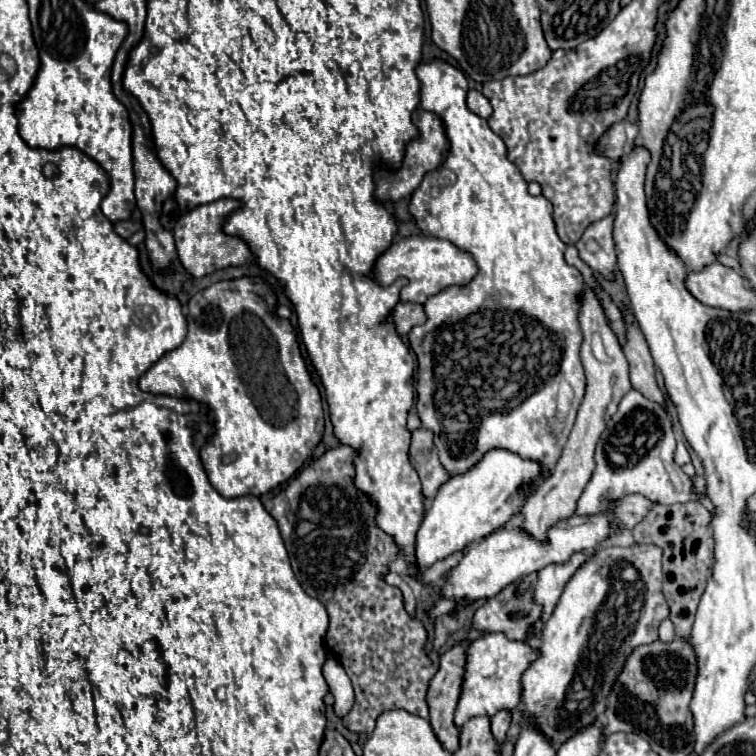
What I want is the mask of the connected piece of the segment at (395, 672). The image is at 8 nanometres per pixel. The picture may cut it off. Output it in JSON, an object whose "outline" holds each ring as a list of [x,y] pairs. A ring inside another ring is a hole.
{"outline":[[[337,445],[319,459],[313,459],[307,469],[301,469],[287,487],[273,497],[271,515],[279,523],[297,581],[309,597],[321,599],[329,613],[325,647],[343,665],[353,683],[355,705],[343,717],[343,725],[353,733],[369,735],[375,729],[375,719],[389,709],[405,709],[413,715],[429,717],[425,693],[437,665],[433,665],[425,653],[427,631],[423,623],[405,611],[401,591],[385,583],[385,573],[389,571],[389,563],[397,559],[399,545],[377,527],[377,505],[371,497],[355,487],[355,455],[353,447]]]}

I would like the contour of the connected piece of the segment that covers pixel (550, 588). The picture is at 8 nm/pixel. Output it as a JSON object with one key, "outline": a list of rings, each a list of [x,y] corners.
{"outline":[[[573,553],[571,559],[567,563],[553,563],[553,565],[547,565],[545,569],[539,571],[539,579],[535,581],[535,593],[533,593],[533,599],[537,605],[541,605],[543,613],[541,617],[531,625],[529,633],[527,633],[527,639],[525,643],[529,643],[533,637],[537,637],[545,625],[545,621],[551,617],[561,593],[563,593],[563,587],[567,585],[567,581],[575,575],[575,571],[591,557],[591,553]]]}

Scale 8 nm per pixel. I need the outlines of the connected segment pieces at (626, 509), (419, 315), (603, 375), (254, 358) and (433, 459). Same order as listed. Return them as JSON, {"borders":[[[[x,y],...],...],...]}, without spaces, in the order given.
{"borders":[[[[633,493],[633,495],[627,495],[621,501],[617,501],[613,505],[613,511],[621,525],[625,525],[627,529],[633,529],[641,519],[645,519],[645,515],[651,511],[653,505],[655,503],[649,501],[645,495]]],[[[397,303],[393,313],[387,317],[387,323],[395,325],[401,339],[405,339],[413,325],[421,325],[421,321],[425,321],[425,313],[419,303]]],[[[587,287],[583,291],[583,307],[579,313],[579,323],[581,323],[581,331],[583,331],[581,361],[583,361],[585,375],[587,375],[587,389],[585,389],[583,405],[579,407],[575,425],[571,429],[571,435],[563,447],[561,459],[557,461],[551,477],[547,477],[535,489],[535,493],[531,493],[525,499],[523,507],[519,509],[519,515],[523,515],[523,521],[519,527],[525,533],[529,533],[531,537],[535,537],[537,541],[545,541],[549,527],[553,527],[557,521],[569,519],[573,515],[577,499],[581,497],[581,493],[583,493],[583,489],[595,469],[593,449],[597,445],[597,437],[603,433],[605,421],[609,421],[609,417],[617,411],[621,397],[631,389],[629,363],[623,355],[623,349],[621,349],[617,337],[613,337],[613,331],[609,329],[609,321],[601,309],[601,303],[597,301],[597,295]]],[[[239,277],[239,279],[227,279],[227,281],[217,281],[209,287],[205,287],[203,291],[199,291],[197,295],[191,297],[191,301],[187,303],[187,321],[189,321],[189,333],[185,337],[185,341],[173,349],[173,351],[167,351],[141,379],[139,379],[139,387],[143,391],[149,391],[149,393],[163,393],[163,395],[171,395],[171,397],[191,397],[191,399],[197,399],[201,403],[205,403],[211,411],[211,419],[215,423],[215,435],[209,439],[209,443],[201,449],[201,459],[203,459],[203,465],[205,465],[205,471],[209,475],[209,481],[211,485],[223,495],[223,497],[241,497],[241,495],[263,495],[263,493],[269,493],[271,489],[275,489],[277,485],[285,483],[289,477],[293,477],[301,465],[311,457],[313,449],[319,445],[321,441],[321,435],[323,435],[323,405],[321,405],[321,395],[319,395],[319,389],[317,385],[313,383],[313,377],[307,369],[307,363],[301,355],[301,347],[299,347],[299,341],[297,341],[297,335],[295,335],[295,329],[291,325],[289,319],[281,319],[275,315],[275,311],[271,309],[269,303],[277,303],[275,299],[275,293],[269,289],[271,285],[265,283],[263,277]]],[[[421,427],[411,433],[409,461],[421,479],[421,493],[425,497],[425,503],[431,503],[437,495],[437,489],[449,479],[449,473],[445,473],[445,469],[441,469],[441,463],[437,461],[437,449],[433,449],[433,433],[429,433],[429,429]]]]}

